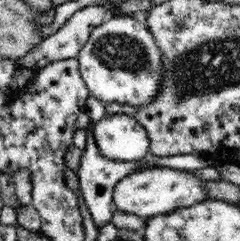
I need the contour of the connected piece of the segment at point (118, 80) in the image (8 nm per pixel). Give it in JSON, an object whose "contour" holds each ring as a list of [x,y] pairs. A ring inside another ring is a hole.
{"contour":[[[124,16],[110,17],[92,29],[76,57],[78,69],[89,93],[102,103],[140,106],[156,92],[160,72],[160,50],[144,20]]]}

